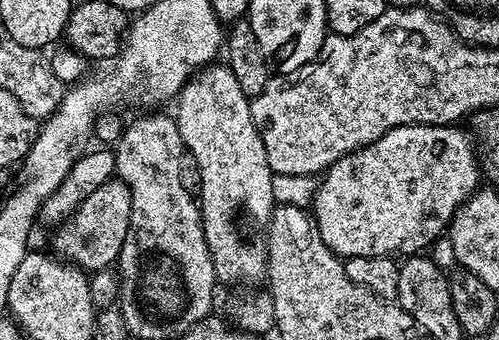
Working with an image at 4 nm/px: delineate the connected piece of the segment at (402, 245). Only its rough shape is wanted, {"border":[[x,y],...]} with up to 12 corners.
{"border":[[455,124],[398,126],[322,175],[340,259],[410,256],[481,186]]}

